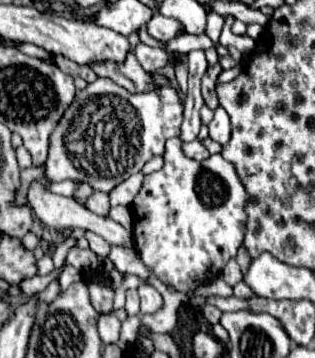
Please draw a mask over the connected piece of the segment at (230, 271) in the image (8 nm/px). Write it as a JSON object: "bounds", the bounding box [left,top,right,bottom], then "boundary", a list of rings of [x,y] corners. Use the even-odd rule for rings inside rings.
{"bounds":[220,258,242,286],"boundary":[[[234,258],[224,266],[224,270],[222,270],[220,278],[222,278],[224,282],[228,282],[230,286],[234,286],[236,282],[240,282],[240,280],[242,280],[242,270],[240,270],[240,266],[238,266],[238,262],[236,262]]]}

